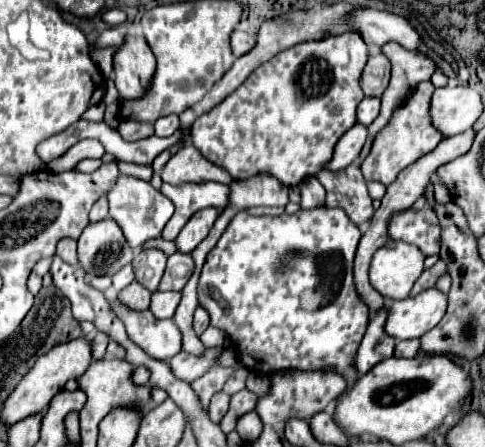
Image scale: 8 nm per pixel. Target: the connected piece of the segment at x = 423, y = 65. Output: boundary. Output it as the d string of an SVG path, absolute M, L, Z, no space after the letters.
M389 42L389 44L385 44L385 46L383 46L383 54L391 60L391 66L393 66L393 70L391 70L391 84L387 86L385 94L381 96L381 112L379 112L377 120L375 120L375 122L367 128L367 130L369 130L369 136L367 136L367 142L365 142L363 150L361 150L359 164L361 164L361 162L363 162L363 158L369 154L369 150L371 150L371 146L373 146L375 136L377 136L377 134L379 134L379 132L381 132L381 130L389 124L389 120L391 120L393 112L395 112L401 104L405 104L405 102L407 102L407 98L411 96L411 92L417 88L417 84L419 84L419 82L429 80L429 78L431 78L431 74L437 70L437 66L435 66L435 62L433 62L433 60L425 58L425 56L423 56L423 54L419 54L419 52L405 50L405 48L401 48L401 46L393 44L393 42Z

